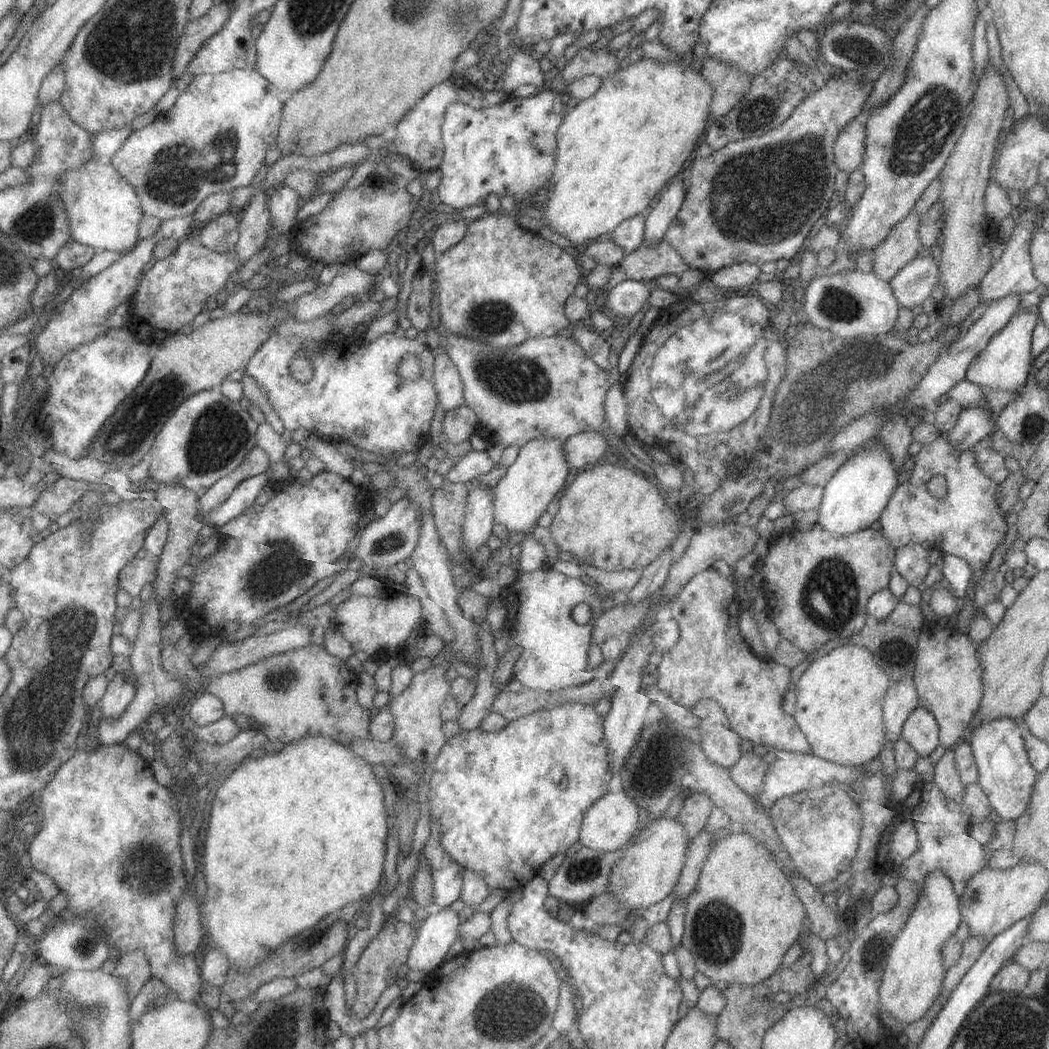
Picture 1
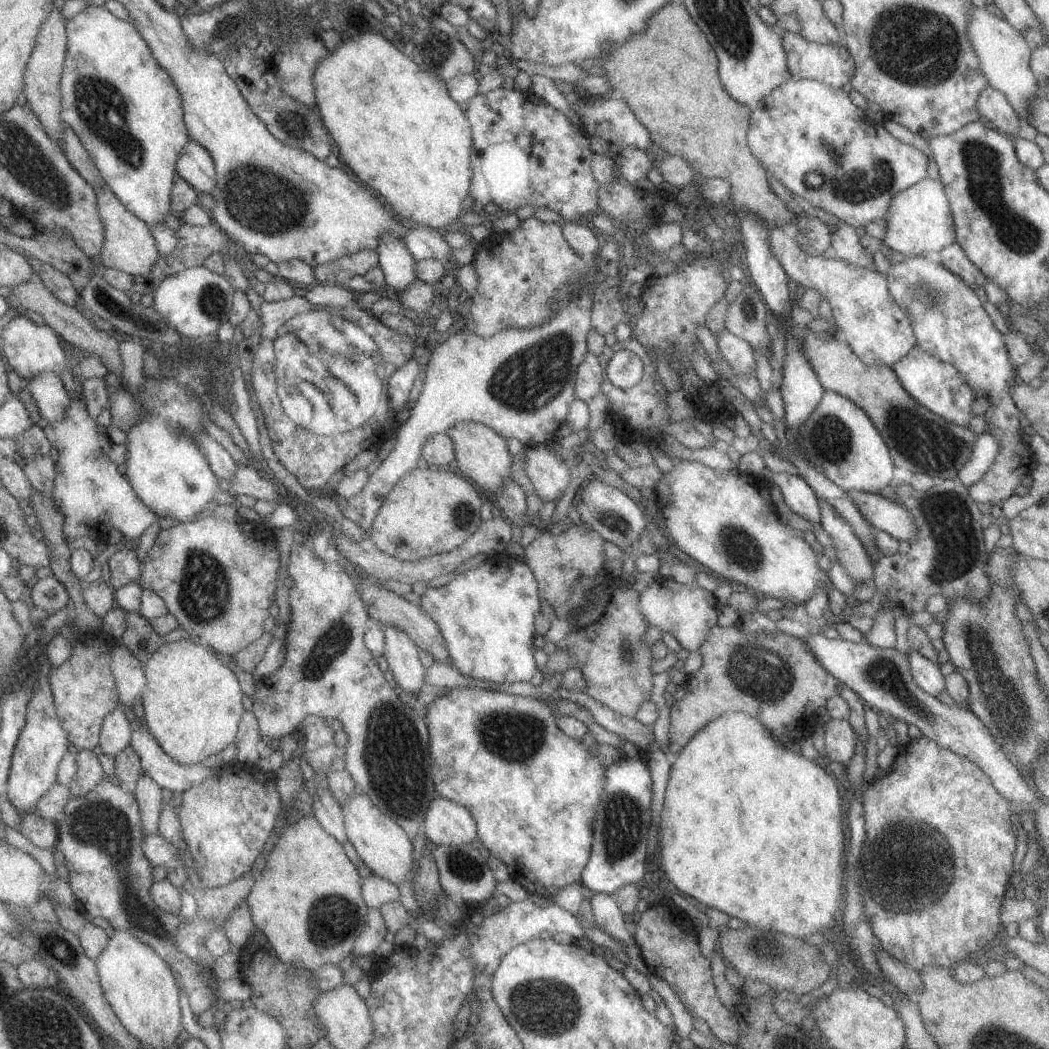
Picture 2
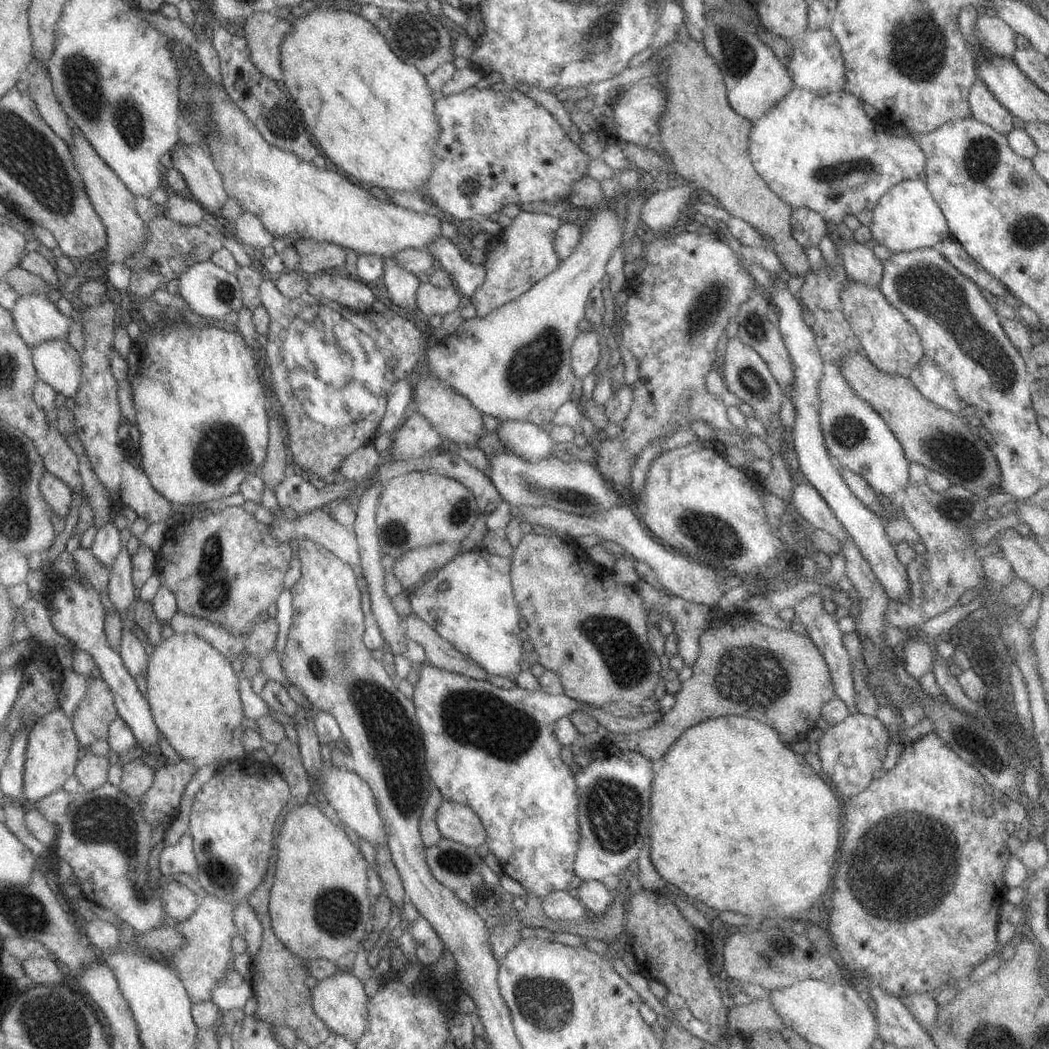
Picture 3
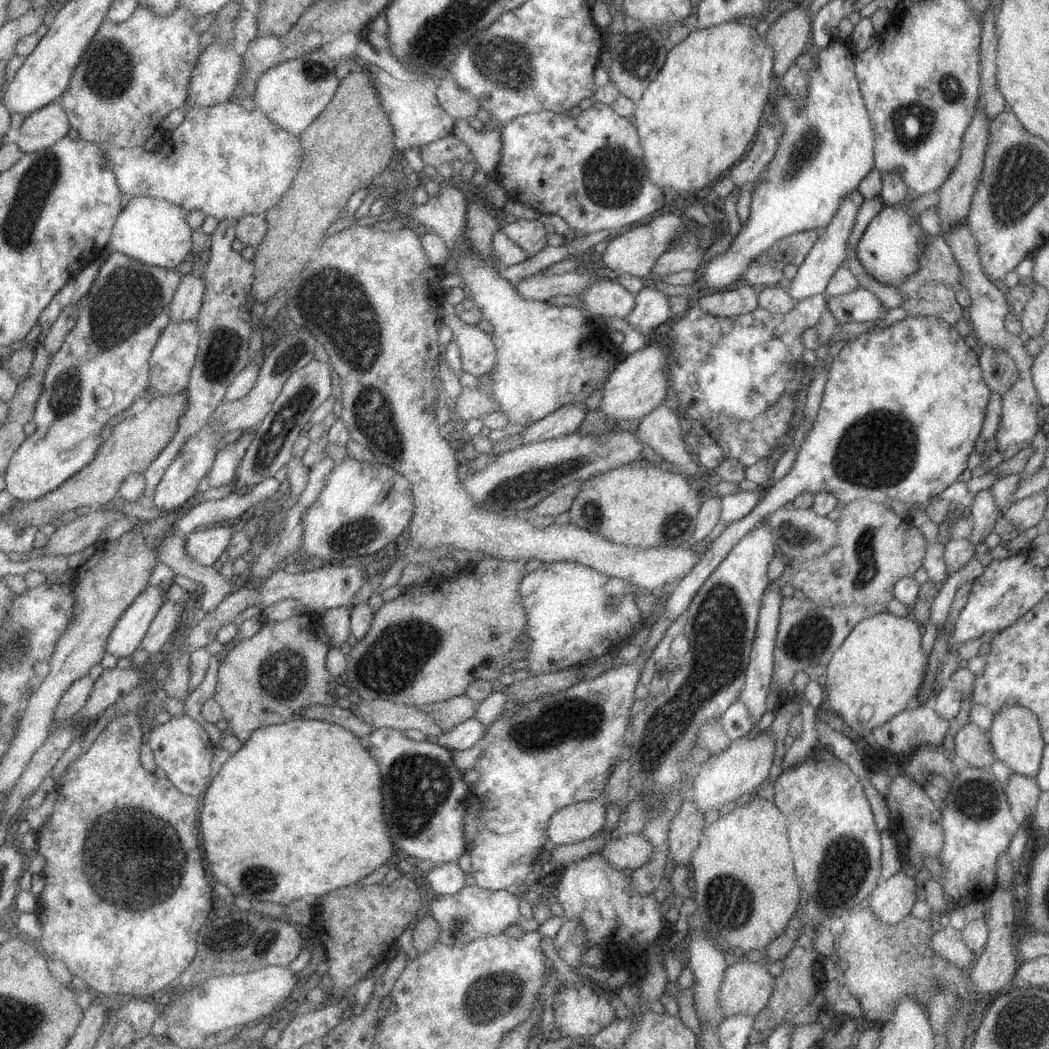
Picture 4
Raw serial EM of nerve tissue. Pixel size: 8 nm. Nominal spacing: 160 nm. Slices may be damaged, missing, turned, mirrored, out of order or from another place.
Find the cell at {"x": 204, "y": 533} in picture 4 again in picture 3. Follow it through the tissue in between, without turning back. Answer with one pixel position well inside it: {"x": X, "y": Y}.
{"x": 809, "y": 507}

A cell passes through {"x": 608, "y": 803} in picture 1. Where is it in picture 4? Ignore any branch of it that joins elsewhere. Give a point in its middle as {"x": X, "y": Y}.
{"x": 577, "y": 822}

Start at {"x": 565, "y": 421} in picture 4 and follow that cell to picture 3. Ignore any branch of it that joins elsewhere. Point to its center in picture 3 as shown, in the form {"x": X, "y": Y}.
{"x": 533, "y": 443}

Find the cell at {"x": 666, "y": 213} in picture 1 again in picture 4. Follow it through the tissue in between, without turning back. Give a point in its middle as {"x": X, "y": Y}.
{"x": 651, "y": 309}

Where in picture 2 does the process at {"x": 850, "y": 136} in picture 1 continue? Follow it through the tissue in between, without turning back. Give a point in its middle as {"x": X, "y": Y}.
{"x": 193, "y": 164}

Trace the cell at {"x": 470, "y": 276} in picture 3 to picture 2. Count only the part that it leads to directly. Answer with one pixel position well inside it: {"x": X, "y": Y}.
{"x": 423, "y": 243}

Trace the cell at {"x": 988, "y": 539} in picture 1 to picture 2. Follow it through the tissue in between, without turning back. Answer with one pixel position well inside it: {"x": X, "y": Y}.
{"x": 93, "y": 496}

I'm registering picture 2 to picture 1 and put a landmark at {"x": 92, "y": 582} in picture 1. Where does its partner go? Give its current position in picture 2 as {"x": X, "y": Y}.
{"x": 962, "y": 580}

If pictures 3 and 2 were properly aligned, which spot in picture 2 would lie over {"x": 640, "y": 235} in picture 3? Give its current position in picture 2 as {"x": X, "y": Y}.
{"x": 635, "y": 239}

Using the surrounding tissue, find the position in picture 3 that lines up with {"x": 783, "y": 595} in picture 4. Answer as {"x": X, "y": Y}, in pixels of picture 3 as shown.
{"x": 277, "y": 598}

